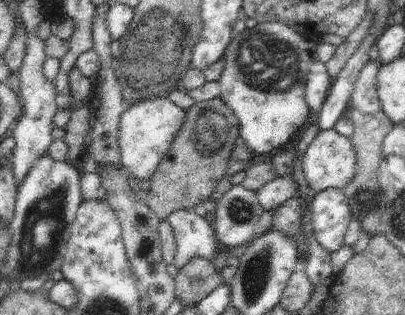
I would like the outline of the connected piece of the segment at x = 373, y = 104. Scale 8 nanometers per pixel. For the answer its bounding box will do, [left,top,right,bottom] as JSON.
[350,60,382,114]

